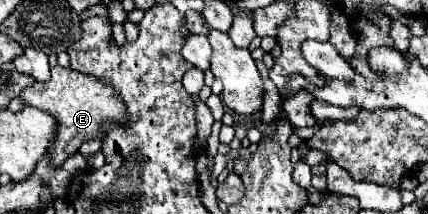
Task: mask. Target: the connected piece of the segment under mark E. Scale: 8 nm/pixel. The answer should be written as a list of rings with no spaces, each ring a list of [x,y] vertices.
[[[54,66],[50,68],[52,78],[48,82],[34,82],[30,88],[22,90],[20,98],[26,104],[34,104],[34,108],[40,108],[48,114],[52,114],[58,122],[56,140],[48,148],[50,154],[54,154],[54,162],[64,162],[68,156],[72,156],[84,142],[90,140],[102,140],[104,122],[110,120],[118,126],[126,126],[130,122],[130,114],[126,112],[126,104],[122,104],[122,98],[116,94],[114,86],[110,82],[104,82],[96,76],[76,72],[72,68]]]

